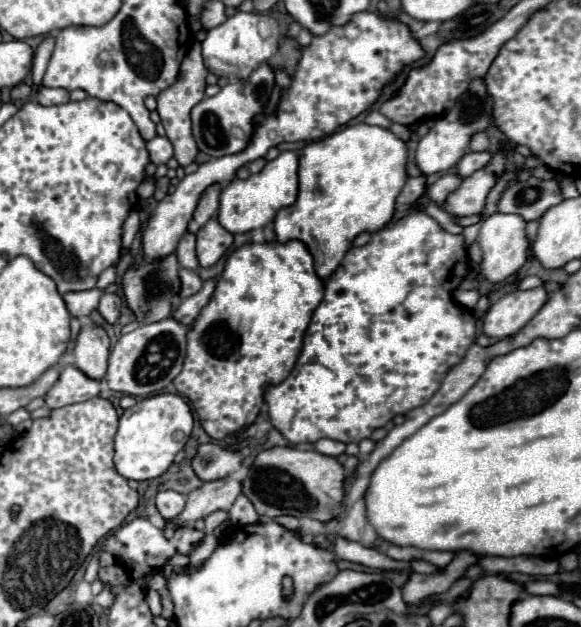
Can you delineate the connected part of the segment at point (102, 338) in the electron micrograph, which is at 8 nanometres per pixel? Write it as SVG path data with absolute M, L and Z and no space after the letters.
M96 324L82 326L74 346L76 366L84 370L84 374L88 374L90 378L102 380L104 370L108 368L108 354L110 354L110 340L106 330Z

